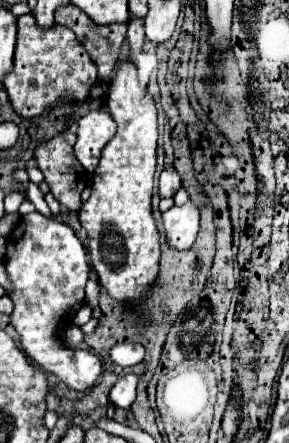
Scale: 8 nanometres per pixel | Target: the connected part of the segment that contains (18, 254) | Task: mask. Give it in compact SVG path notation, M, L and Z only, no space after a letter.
M37 211L27 213L21 217L21 223L17 223L15 231L7 239L7 255L5 255L5 267L7 273L15 285L15 291L11 301L15 303L15 311L11 313L11 325L21 335L21 343L25 353L33 359L35 365L39 365L43 371L57 375L65 385L79 393L87 393L97 377L101 375L101 361L91 351L75 351L75 349L63 349L61 347L61 333L67 325L71 325L75 313L85 303L85 283L89 279L89 261L83 243L75 235L75 231L57 219L49 219Z

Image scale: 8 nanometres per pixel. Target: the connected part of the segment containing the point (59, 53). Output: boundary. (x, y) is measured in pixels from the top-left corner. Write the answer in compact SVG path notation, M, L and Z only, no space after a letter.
M21 15L17 29L13 71L3 77L3 87L15 113L23 119L41 117L57 103L61 103L63 97L73 97L71 103L85 103L97 79L97 67L85 47L79 41L75 45L75 33L61 25L41 29L33 15Z

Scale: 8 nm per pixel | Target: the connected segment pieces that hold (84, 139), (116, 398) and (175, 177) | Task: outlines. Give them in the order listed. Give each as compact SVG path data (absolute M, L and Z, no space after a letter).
M107 109L89 111L83 119L79 119L77 125L79 127L77 127L75 157L89 173L93 173L99 163L103 147L113 139L117 127Z
M129 373L129 375L121 377L121 379L113 385L113 389L111 389L111 393L109 393L109 399L111 399L111 403L113 403L115 407L129 409L129 407L133 405L133 401L135 401L135 389L137 389L137 375Z
M163 169L159 177L159 193L161 197L173 197L175 191L181 187L181 177L175 169Z

